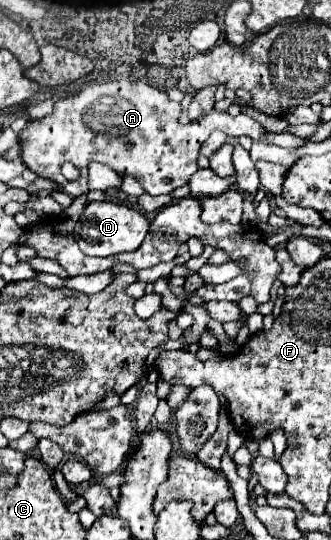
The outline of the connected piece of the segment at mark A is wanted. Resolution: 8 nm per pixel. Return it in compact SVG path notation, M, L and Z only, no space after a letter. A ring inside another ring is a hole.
M109 81L87 85L79 95L59 99L55 111L39 121L31 121L19 135L23 163L39 177L51 179L63 187L63 193L77 197L87 193L87 165L91 161L109 165L119 175L135 177L149 195L171 193L185 185L197 171L199 147L207 141L209 133L223 129L231 137L247 135L255 143L267 145L267 135L257 121L245 113L231 117L229 113L205 113L201 121L189 125L167 125L163 129L163 99L169 99L161 89L149 89L143 81ZM71 161L79 169L79 179L67 181L61 175L61 165Z

